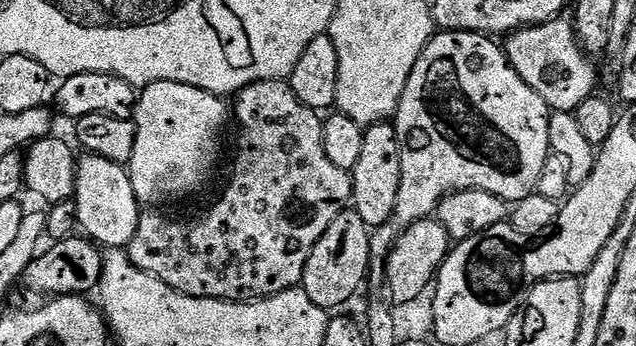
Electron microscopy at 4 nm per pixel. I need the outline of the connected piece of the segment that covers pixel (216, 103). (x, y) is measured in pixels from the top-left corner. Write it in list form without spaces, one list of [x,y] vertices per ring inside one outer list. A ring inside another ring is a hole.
[[[155,81],[140,92],[137,111],[132,121],[137,126],[135,153],[127,170],[135,189],[137,202],[142,205],[177,203],[197,195],[209,183],[213,166],[217,163],[217,150],[221,147],[221,130],[225,127],[225,103],[220,95],[212,95],[203,89],[183,85],[179,81]]]

